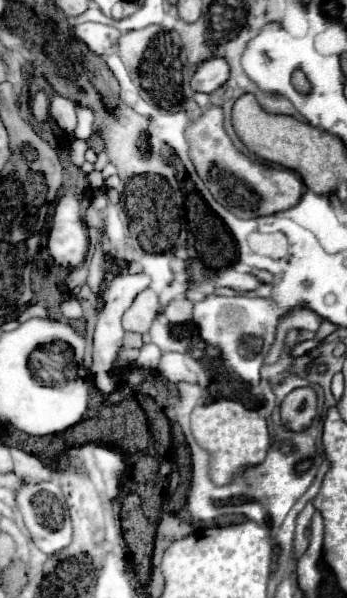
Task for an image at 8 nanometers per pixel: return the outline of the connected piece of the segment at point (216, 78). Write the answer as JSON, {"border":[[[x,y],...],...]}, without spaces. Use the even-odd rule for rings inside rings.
{"border":[[[211,57],[197,67],[191,79],[191,89],[201,93],[213,93],[217,87],[221,87],[227,81],[227,77],[229,77],[229,67],[225,59]]]}

